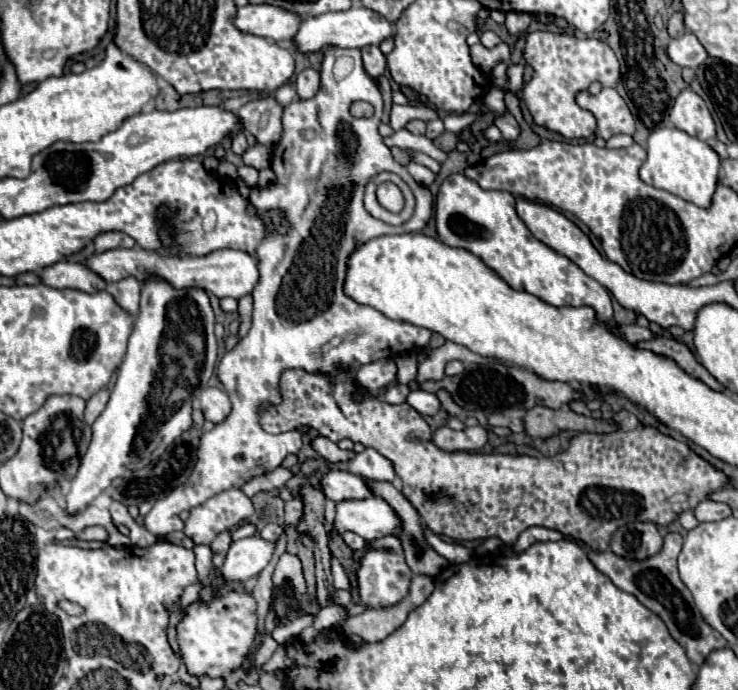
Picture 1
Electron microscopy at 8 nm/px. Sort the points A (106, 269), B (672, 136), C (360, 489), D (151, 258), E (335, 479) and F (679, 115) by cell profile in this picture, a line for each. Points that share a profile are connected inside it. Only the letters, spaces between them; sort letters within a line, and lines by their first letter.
A D
B
C E
F

